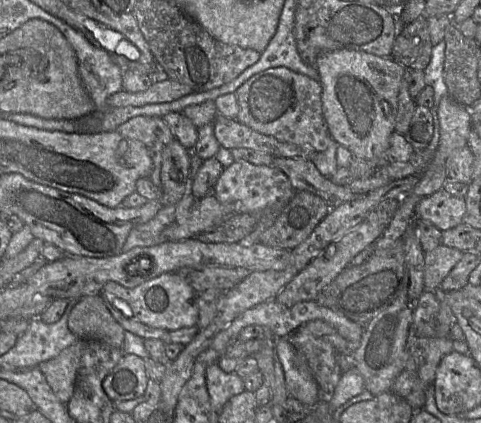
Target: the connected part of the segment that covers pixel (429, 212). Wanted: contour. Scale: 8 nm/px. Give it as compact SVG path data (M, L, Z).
M441 189L420 200L416 206L415 219L429 221L441 231L446 231L461 224L465 213L465 198L453 196Z

